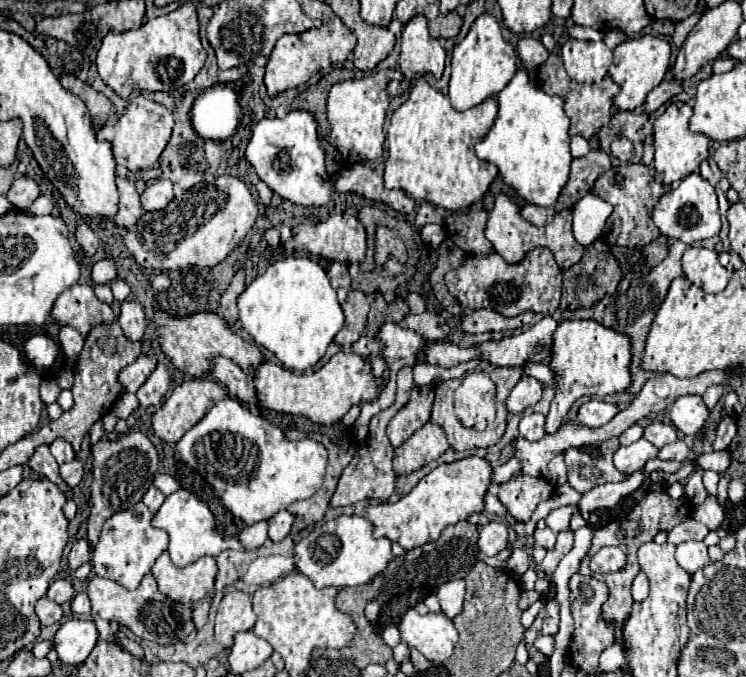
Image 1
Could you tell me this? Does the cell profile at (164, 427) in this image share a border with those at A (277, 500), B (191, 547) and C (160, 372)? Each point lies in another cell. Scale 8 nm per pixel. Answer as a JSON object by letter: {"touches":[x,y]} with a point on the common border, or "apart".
{"A":{"touches":[202,418]},"B":"apart","C":{"touches":[163,399]}}

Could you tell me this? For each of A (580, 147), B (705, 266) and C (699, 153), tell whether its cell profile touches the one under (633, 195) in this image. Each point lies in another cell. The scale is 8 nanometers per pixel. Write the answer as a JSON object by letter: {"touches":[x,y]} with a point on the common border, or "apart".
{"A":"apart","B":"apart","C":{"touches":[654,178]}}

